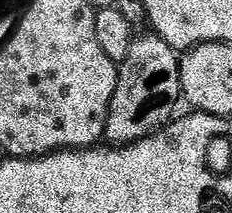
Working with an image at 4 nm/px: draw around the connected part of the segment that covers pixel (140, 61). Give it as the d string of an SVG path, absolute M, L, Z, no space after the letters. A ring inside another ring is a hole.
M156 34L134 35L127 58L117 69L117 85L107 114L105 140L113 146L134 144L155 134L174 119L173 104L181 104L181 56Z

